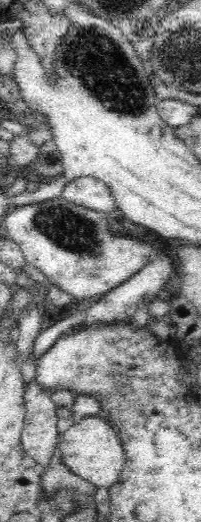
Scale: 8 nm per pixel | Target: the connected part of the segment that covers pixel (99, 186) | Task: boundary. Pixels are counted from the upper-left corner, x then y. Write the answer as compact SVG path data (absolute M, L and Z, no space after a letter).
M81 176L65 184L62 197L69 202L81 205L99 214L108 214L116 207L107 185L96 178Z

